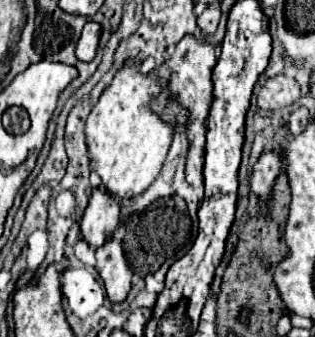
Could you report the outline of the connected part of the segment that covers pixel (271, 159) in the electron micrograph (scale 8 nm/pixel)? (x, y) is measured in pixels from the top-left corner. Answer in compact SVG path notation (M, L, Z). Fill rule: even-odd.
M271 151L271 153L263 153L259 157L259 161L253 167L253 175L251 175L251 191L255 191L259 197L265 197L271 191L271 185L275 181L275 177L281 173L281 153Z

